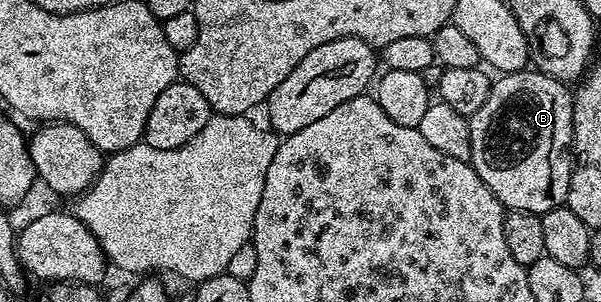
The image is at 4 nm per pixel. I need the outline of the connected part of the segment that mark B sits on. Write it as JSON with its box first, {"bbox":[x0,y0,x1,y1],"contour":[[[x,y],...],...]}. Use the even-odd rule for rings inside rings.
{"bbox":[469,68,574,214],"contour":[[[537,68],[517,70],[515,74],[502,74],[499,79],[499,82],[497,79],[491,85],[488,92],[488,100],[484,100],[484,105],[480,108],[480,112],[476,112],[469,119],[470,139],[472,140],[472,152],[470,153],[469,163],[480,176],[480,180],[484,180],[484,184],[488,184],[488,188],[500,199],[503,207],[532,212],[533,214],[546,214],[552,208],[563,205],[568,196],[570,174],[574,170],[574,159],[572,157],[572,147],[574,145],[574,99],[571,91],[563,83],[559,82],[557,78],[549,78],[547,74],[543,74]]]}

